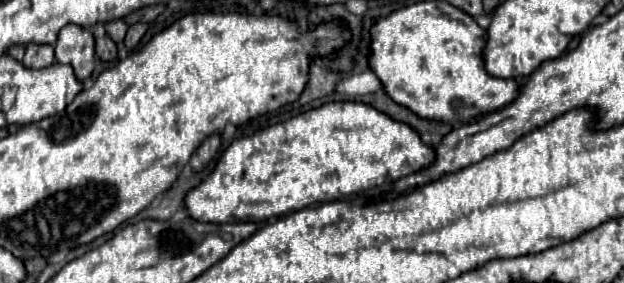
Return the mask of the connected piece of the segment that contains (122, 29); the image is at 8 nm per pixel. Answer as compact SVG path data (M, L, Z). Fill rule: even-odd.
M113 20L113 22L107 22L105 24L105 32L115 40L115 42L121 42L125 38L125 32L127 32L127 24L123 20Z

